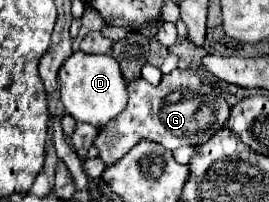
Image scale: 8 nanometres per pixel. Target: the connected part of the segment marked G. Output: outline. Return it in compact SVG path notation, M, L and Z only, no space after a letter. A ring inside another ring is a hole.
M190 68L166 74L160 86L152 86L144 78L140 78L128 84L126 108L120 112L120 116L112 118L104 128L100 128L94 146L100 150L100 158L106 166L120 160L140 140L156 142L168 150L176 150L180 146L200 146L226 124L228 114L230 106L226 104L226 100L222 96L214 96L214 92L206 88ZM202 108L206 108L208 112L202 112Z

